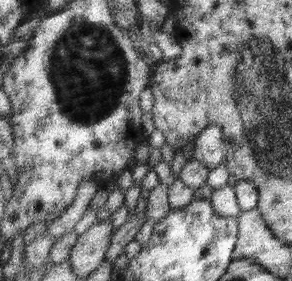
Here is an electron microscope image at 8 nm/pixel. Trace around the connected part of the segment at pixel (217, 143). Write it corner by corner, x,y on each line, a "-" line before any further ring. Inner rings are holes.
209,125
199,133
194,142
194,158
205,163
209,170
226,163
228,146
223,138
223,127

